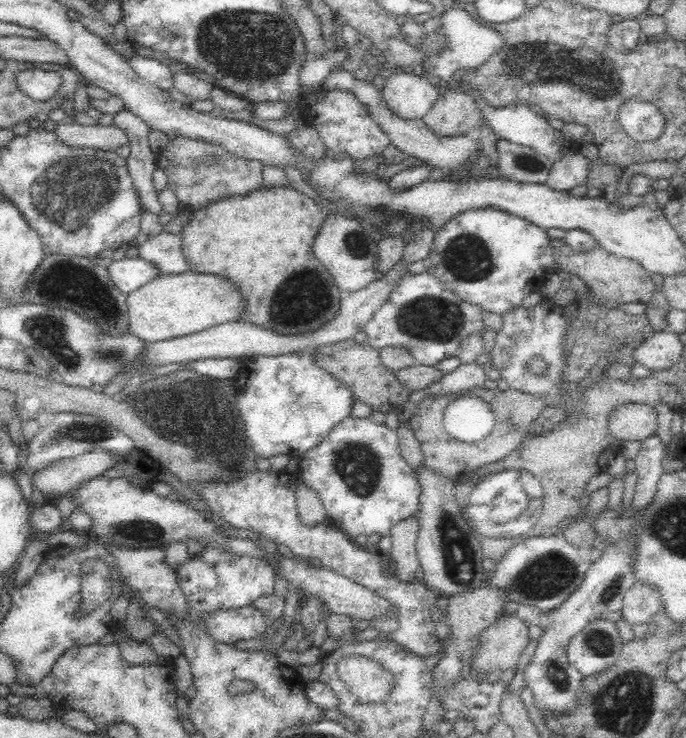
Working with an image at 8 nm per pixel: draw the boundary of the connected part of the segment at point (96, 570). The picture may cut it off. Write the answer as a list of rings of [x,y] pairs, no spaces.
[[[88,560],[82,564],[82,608],[78,616],[92,614],[96,608],[108,602],[112,596],[112,578],[110,570],[100,560]]]

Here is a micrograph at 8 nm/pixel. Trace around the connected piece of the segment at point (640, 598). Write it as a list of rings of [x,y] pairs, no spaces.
[[[634,582],[634,586],[624,594],[624,606],[620,622],[626,622],[634,628],[634,624],[648,624],[648,620],[662,610],[662,600],[658,590],[648,584]]]

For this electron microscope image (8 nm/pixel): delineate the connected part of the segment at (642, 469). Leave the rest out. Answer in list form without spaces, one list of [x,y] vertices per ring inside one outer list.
[[[654,434],[654,436],[650,436],[642,442],[640,452],[634,458],[636,476],[638,476],[636,496],[632,500],[632,510],[634,512],[640,512],[642,508],[646,508],[652,502],[652,498],[658,490],[660,476],[664,472],[662,460],[664,460],[664,442],[658,434]]]

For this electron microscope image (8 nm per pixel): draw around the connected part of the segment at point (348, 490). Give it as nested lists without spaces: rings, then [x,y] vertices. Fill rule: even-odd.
[[[346,418],[336,424],[334,430],[318,446],[302,456],[302,472],[296,474],[302,484],[310,486],[318,494],[324,510],[328,512],[328,518],[334,524],[340,524],[340,530],[350,534],[352,540],[360,544],[374,534],[380,538],[390,536],[394,524],[418,514],[418,496],[422,494],[418,476],[400,454],[396,434],[398,430],[392,430],[386,424],[376,424],[368,418]]]

